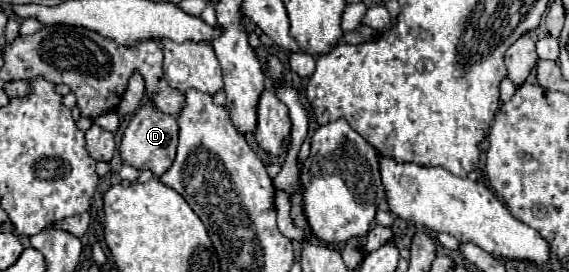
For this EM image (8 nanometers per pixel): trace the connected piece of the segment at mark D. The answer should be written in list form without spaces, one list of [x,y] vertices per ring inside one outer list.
[[[145,103],[131,115],[129,125],[123,129],[123,139],[119,145],[119,153],[123,163],[143,171],[151,169],[157,177],[161,177],[173,163],[177,149],[177,119],[173,115],[161,113],[153,103]]]

